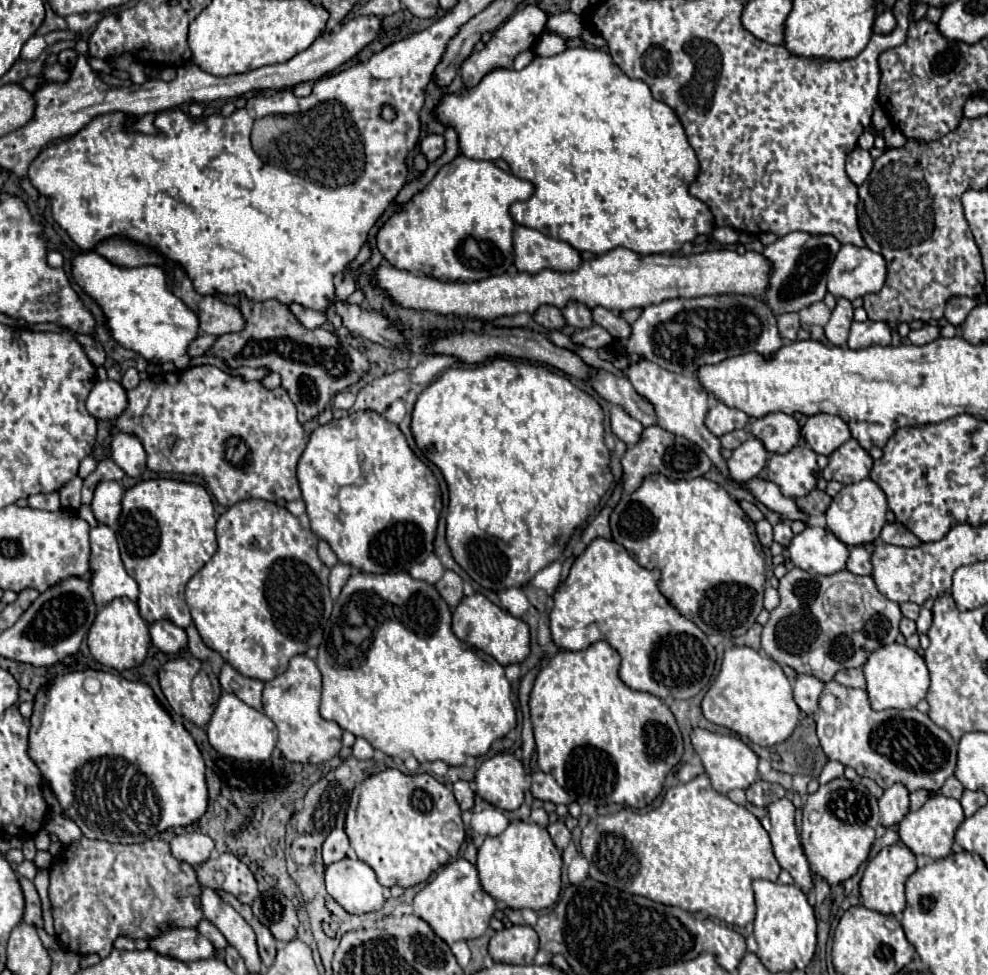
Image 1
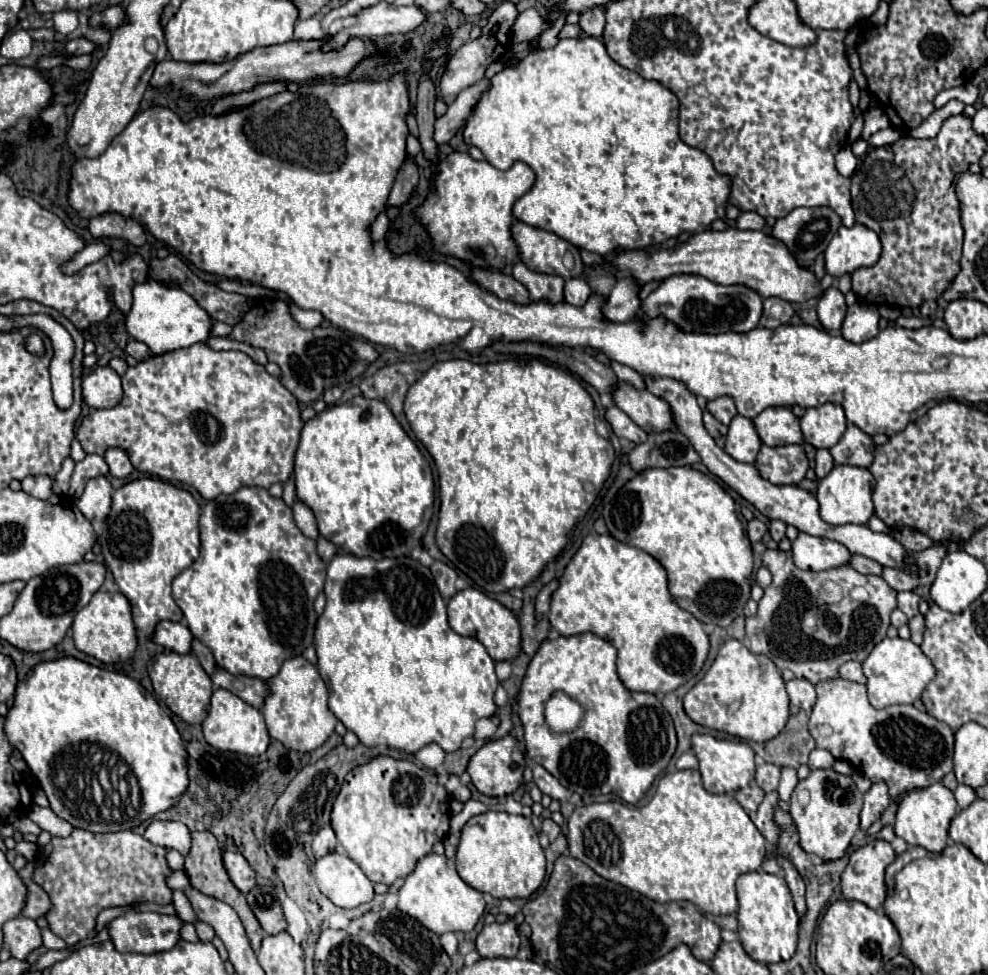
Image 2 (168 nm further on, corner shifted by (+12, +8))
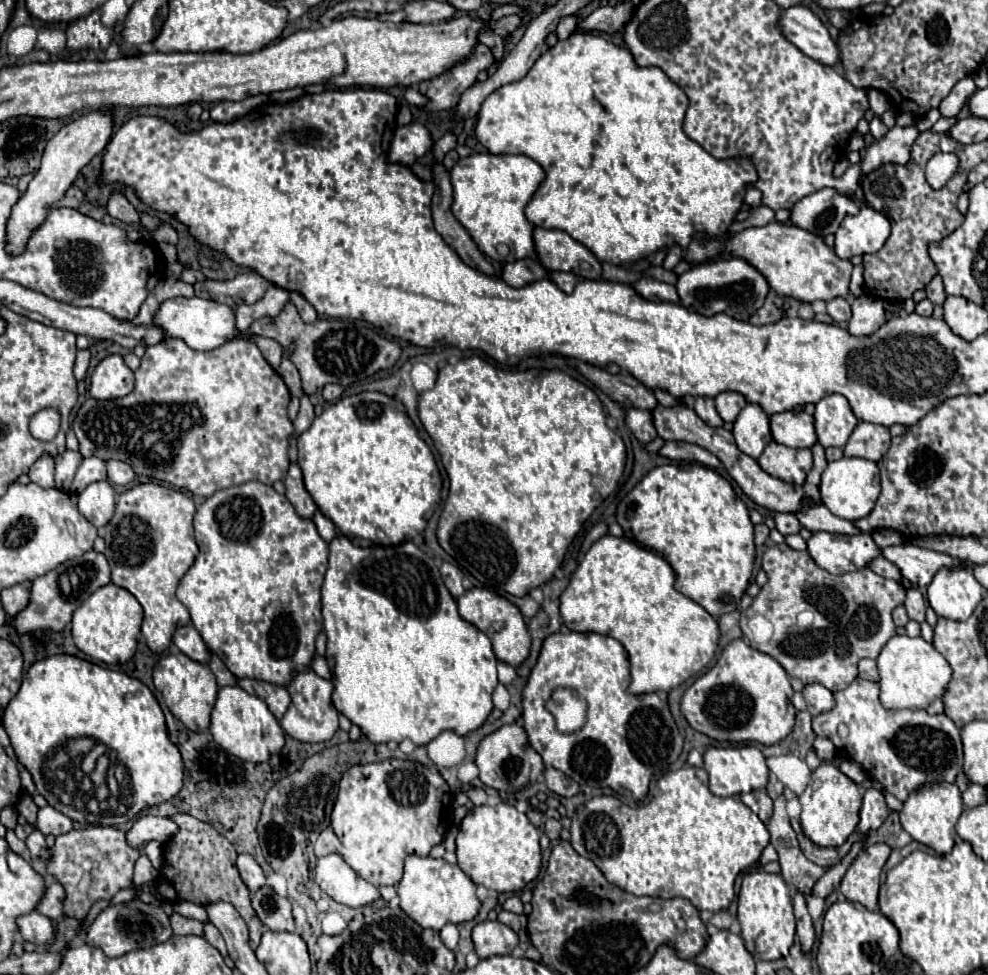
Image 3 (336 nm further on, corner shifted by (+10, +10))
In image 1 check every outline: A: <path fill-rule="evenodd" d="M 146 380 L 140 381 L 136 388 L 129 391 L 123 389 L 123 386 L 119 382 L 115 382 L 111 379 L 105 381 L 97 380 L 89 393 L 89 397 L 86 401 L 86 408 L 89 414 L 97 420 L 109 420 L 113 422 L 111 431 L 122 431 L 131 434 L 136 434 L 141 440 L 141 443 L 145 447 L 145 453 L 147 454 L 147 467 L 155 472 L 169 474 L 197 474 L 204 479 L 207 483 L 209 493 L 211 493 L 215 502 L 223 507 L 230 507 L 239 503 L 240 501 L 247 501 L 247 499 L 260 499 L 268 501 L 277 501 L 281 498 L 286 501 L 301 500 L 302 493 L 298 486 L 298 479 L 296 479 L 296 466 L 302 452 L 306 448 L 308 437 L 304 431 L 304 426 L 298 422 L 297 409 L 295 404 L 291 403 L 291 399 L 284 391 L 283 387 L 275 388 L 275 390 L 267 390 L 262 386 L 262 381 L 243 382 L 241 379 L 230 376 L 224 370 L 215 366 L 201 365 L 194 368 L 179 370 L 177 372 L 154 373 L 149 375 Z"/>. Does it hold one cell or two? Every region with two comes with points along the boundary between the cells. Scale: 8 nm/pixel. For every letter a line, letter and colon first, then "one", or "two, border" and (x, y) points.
A: two, border (126, 391), (126, 405), (113, 422)

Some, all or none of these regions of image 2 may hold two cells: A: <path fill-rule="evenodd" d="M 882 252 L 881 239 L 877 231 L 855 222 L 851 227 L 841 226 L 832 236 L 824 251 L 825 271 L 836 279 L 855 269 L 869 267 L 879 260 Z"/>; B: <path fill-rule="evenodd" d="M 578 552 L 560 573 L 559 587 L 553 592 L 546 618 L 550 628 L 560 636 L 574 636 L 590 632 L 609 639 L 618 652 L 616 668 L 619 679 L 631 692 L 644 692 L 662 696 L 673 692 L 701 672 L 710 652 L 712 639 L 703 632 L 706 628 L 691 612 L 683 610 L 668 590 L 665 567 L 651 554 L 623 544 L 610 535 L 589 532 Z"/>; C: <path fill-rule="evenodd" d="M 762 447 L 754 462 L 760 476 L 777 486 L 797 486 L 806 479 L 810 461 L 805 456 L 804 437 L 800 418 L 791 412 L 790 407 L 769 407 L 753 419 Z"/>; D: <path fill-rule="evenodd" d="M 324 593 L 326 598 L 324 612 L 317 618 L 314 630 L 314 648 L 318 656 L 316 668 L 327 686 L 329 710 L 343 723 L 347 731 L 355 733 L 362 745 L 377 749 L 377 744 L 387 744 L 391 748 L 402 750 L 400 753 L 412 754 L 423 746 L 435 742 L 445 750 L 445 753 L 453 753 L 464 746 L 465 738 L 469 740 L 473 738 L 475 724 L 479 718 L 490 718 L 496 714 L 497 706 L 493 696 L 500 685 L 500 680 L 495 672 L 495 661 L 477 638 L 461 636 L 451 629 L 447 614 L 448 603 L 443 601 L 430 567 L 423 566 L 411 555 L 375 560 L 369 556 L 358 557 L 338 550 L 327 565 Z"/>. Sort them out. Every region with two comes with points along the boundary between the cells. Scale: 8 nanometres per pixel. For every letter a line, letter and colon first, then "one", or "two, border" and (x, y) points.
A: one
B: one
C: two, border (802, 443), (788, 443), (775, 446), (762, 444)
D: one

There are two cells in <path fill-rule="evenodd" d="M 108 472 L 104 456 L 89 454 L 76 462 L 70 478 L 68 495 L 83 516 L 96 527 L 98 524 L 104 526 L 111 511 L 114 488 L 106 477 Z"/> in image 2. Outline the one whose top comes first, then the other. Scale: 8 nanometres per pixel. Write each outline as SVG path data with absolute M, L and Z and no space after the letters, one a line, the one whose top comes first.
M99 454L85 455L84 460L76 462L74 466L68 495L73 501L76 501L83 494L89 480L98 476L106 476L108 472L109 468L104 456L99 456Z
M98 476L87 482L83 494L75 501L79 511L92 523L99 527L104 526L111 511L114 488L106 476Z

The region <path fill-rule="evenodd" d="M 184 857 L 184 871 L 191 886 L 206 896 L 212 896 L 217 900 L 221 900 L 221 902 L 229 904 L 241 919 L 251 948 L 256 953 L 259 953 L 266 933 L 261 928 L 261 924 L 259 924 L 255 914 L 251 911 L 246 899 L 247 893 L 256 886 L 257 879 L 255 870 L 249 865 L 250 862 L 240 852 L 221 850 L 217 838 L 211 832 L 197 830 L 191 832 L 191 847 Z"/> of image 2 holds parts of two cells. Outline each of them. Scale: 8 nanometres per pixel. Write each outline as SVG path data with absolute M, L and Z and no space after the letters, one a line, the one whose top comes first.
M197 830L192 831L191 847L188 854L184 856L185 875L195 890L199 890L199 892L206 896L212 896L217 900L221 900L221 902L226 902L229 906L231 906L231 908L233 908L233 910L235 910L235 912L237 912L237 915L241 919L241 923L243 923L245 928L251 948L253 948L253 951L256 953L259 953L262 940L266 933L263 928L261 928L261 924L259 924L255 914L253 914L253 911L251 911L246 895L242 894L242 892L235 887L233 881L231 881L229 873L224 866L223 852L224 851L221 850L218 844L217 838L215 838L211 832Z
M224 851L223 862L235 887L242 894L247 895L251 888L256 886L257 879L255 870L249 865L250 862L243 857L242 853L234 851Z

